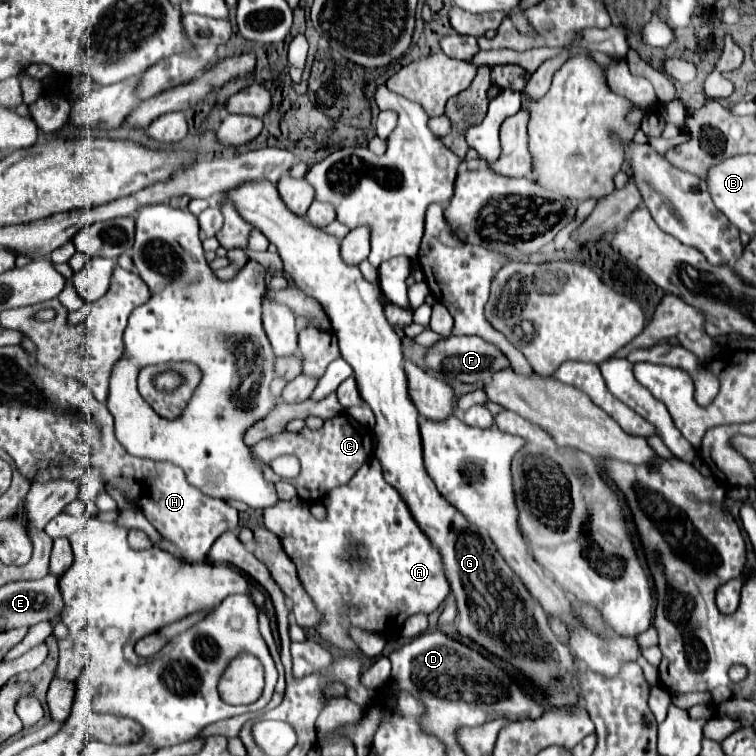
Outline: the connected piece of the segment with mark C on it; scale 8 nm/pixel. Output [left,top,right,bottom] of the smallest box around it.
[249,415,373,501]

